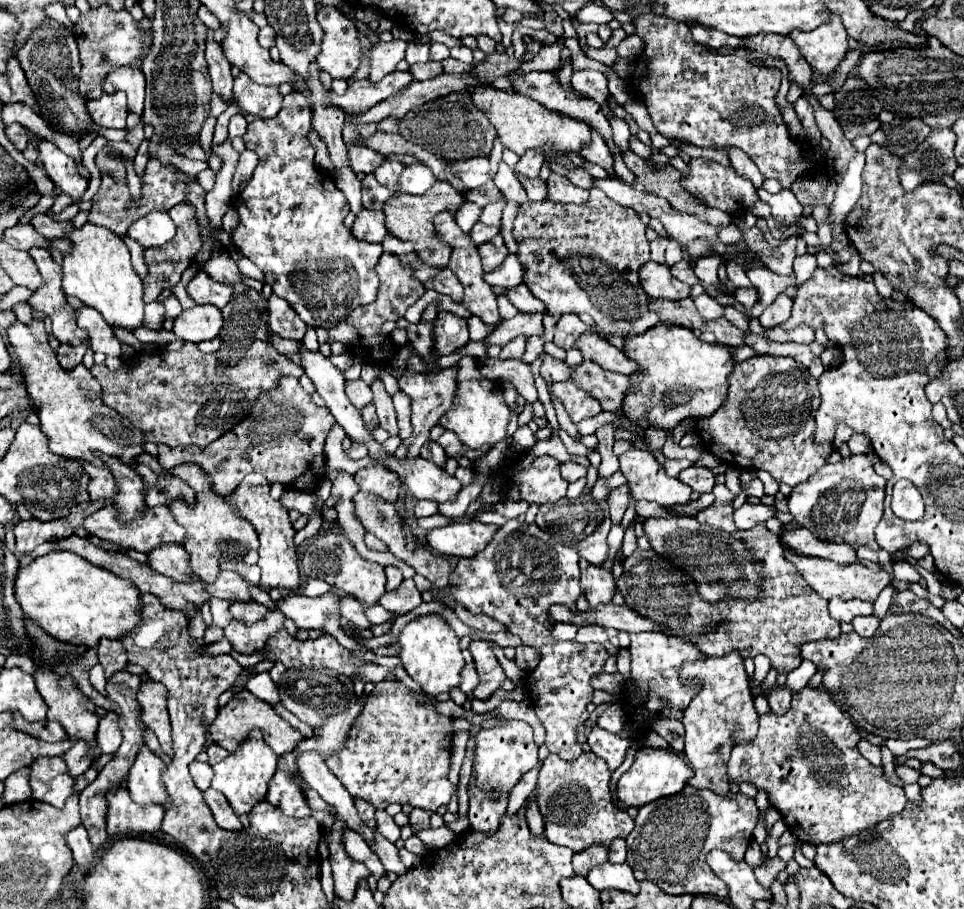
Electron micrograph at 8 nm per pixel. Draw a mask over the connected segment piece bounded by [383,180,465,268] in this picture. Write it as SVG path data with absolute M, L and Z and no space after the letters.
M437 180L431 190L427 190L425 194L421 196L411 196L411 194L403 194L403 192L397 192L393 194L385 204L383 204L383 214L385 214L385 228L391 236L399 238L399 240L407 240L413 244L415 248L415 254L421 262L429 264L429 266L437 266L437 268L443 268L447 266L449 262L449 256L451 256L451 248L441 244L437 234L435 234L435 228L433 228L433 218L443 212L443 210L451 210L451 212L457 212L463 204L463 196L459 194L459 190L455 190L451 184L447 182L441 182Z

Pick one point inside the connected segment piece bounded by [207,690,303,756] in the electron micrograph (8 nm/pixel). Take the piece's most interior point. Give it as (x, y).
(244, 712)

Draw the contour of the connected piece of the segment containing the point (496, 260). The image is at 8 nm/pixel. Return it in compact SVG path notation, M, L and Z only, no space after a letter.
M501 234L479 246L479 256L481 256L481 262L483 262L485 272L495 270L507 258L507 254L509 252L507 252L507 246L505 246Z

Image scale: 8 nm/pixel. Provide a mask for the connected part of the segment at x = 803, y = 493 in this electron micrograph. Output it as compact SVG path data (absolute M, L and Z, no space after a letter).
M851 454L837 464L825 464L803 484L797 484L787 498L789 512L803 528L815 532L821 540L845 542L853 548L861 544L879 550L875 542L875 526L883 516L885 478L877 476L865 454Z

